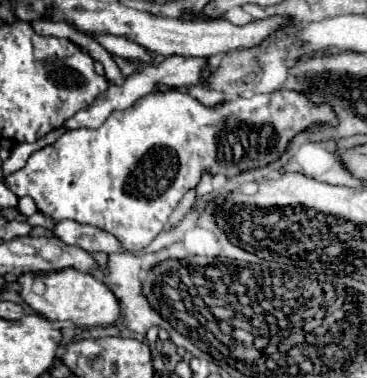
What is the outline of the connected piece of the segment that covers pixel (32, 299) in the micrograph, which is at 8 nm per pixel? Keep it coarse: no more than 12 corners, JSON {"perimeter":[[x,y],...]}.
{"perimeter":[[75,268],[17,278],[47,320],[113,326],[119,302]]}

